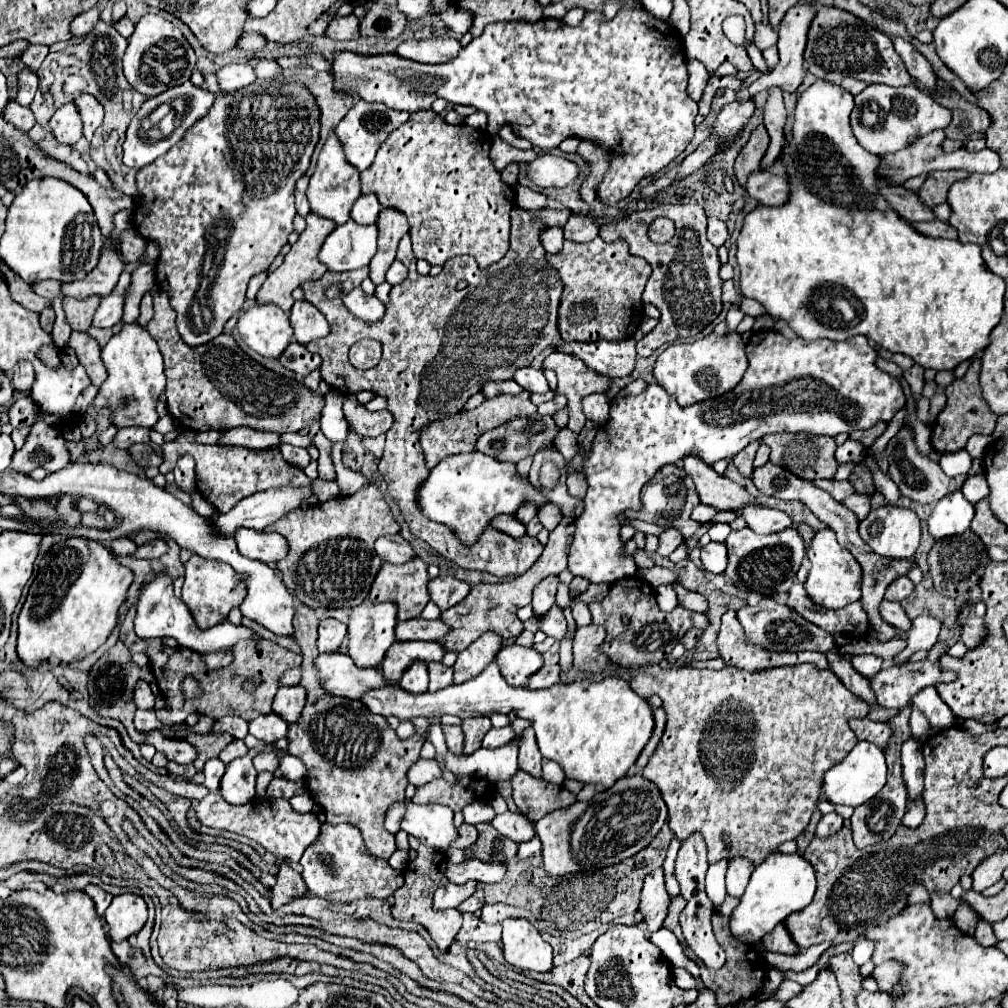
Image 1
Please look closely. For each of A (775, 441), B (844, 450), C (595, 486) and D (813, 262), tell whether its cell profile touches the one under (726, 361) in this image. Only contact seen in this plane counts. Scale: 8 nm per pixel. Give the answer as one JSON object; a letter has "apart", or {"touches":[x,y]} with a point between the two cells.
{"A":"apart","B":"apart","C":{"touches":[713,397]},"D":"apart"}

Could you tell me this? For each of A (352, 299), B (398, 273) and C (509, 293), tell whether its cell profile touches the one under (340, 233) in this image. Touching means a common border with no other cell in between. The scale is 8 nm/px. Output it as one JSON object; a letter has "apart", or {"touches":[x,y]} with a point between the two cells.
{"A":"apart","B":"apart","C":{"touches":[347,270]}}

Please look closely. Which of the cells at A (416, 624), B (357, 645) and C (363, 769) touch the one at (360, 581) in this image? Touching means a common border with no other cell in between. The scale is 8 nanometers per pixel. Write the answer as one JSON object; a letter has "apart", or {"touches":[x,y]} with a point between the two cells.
{"A":"apart","B":{"touches":[359,603]},"C":{"touches":[306,605]}}

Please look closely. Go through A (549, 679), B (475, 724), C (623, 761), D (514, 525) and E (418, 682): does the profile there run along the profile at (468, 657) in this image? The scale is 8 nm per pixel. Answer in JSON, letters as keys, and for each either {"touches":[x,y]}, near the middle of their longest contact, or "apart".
{"A":"apart","B":"apart","C":{"touches":[477,675]},"D":"apart","E":"apart"}

